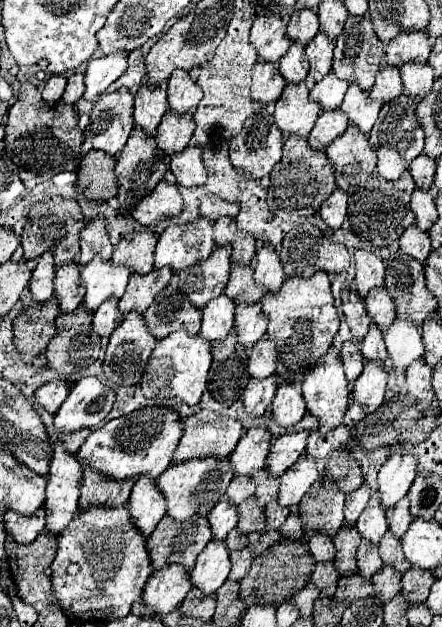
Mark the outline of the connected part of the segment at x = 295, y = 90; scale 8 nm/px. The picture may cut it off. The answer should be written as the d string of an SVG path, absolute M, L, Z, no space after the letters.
M287 82L281 98L275 104L273 116L283 132L283 138L287 138L291 134L307 136L313 130L319 112L321 106L317 106L317 102L309 102L307 82Z

